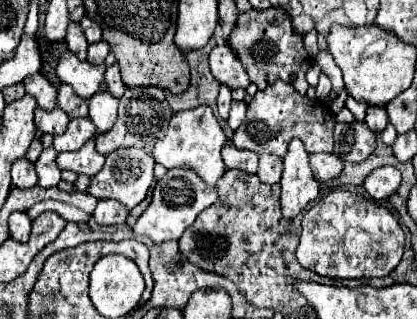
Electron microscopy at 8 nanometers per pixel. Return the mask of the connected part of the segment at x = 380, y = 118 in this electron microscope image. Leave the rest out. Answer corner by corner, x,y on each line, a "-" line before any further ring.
368,107
366,111
366,125
376,133
380,135
386,125
388,125
388,115
386,115
386,109
384,107

